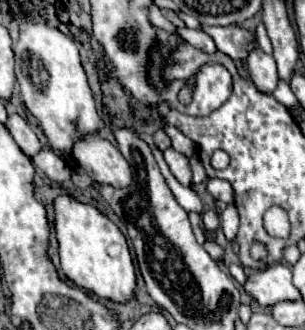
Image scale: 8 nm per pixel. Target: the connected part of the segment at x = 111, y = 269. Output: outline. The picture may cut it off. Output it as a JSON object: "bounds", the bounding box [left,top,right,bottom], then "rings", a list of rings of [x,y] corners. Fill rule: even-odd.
{"bounds":[54,195,136,303],"rings":[[[58,195],[54,199],[54,227],[60,245],[60,265],[72,283],[102,299],[124,303],[134,297],[136,273],[126,237],[106,215],[72,195]]]}

